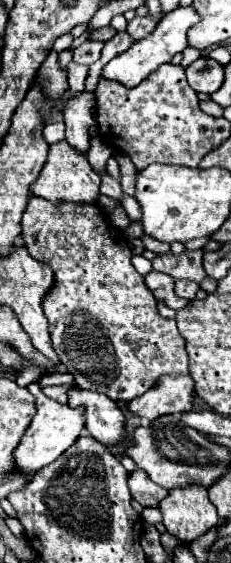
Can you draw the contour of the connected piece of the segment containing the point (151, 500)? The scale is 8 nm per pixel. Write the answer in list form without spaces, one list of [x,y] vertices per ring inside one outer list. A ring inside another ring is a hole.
[[[135,470],[129,474],[129,490],[131,496],[141,504],[141,506],[159,506],[161,498],[165,498],[167,490],[157,486],[147,474],[145,470]]]

